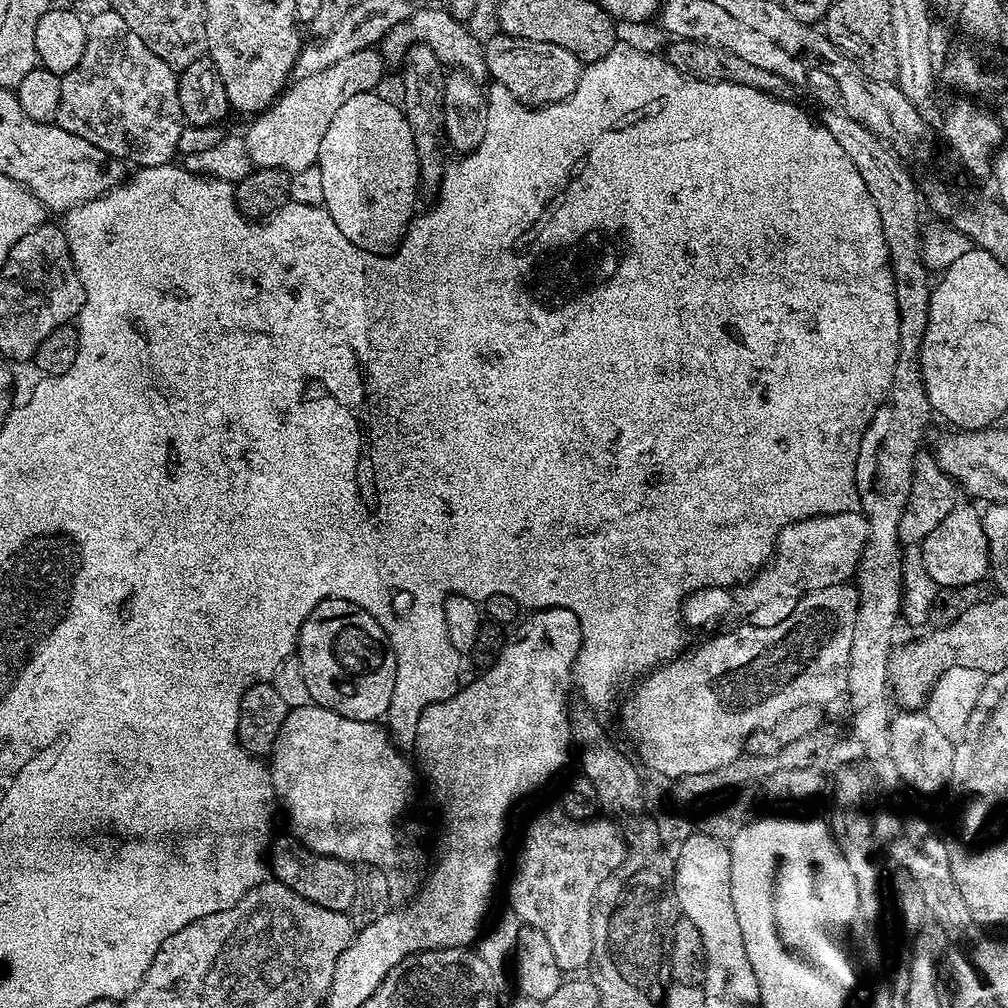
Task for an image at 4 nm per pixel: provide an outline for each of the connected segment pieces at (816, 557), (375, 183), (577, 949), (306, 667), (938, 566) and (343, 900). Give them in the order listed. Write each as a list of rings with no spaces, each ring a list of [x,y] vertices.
[[[859,510],[835,512],[829,516],[811,516],[787,524],[780,532],[771,560],[747,582],[730,588],[703,588],[686,596],[682,605],[683,623],[689,629],[719,629],[724,626],[719,624],[724,624],[727,620],[739,621],[751,617],[748,615],[763,604],[772,604],[775,600],[795,602],[810,592],[851,581],[860,567],[867,537],[868,523],[864,513]]]
[[[379,91],[354,94],[334,114],[334,122],[322,138],[320,147],[320,192],[324,195],[322,207],[334,218],[334,226],[367,252],[384,254],[400,243],[405,228],[412,223],[417,211],[420,167],[418,154],[414,146],[414,134],[410,134],[410,122],[406,122],[403,107],[399,103],[391,104],[380,97]]]
[[[553,810],[553,812],[540,812],[528,825],[524,828],[524,837],[520,840],[520,849],[516,852],[516,865],[512,868],[512,881],[508,884],[508,900],[512,903],[511,911],[514,913],[521,925],[533,928],[534,930],[542,930],[542,934],[546,934],[547,940],[550,942],[551,948],[554,949],[554,958],[558,958],[561,973],[564,974],[580,974],[584,967],[593,963],[592,955],[594,954],[594,926],[592,925],[592,911],[594,910],[594,902],[598,894],[598,888],[602,886],[602,882],[613,879],[624,867],[624,857],[628,854],[628,848],[624,844],[624,839],[615,824],[607,818],[597,818],[595,820],[571,820],[564,812]]]
[[[330,599],[318,602],[311,614],[302,622],[294,655],[300,661],[300,669],[306,678],[312,703],[355,720],[379,721],[387,713],[390,698],[394,694],[396,659],[388,647],[382,626],[378,626],[378,622],[374,622],[374,618],[366,614],[366,610],[345,600]]]
[[[964,506],[956,507],[924,540],[922,545],[924,565],[930,578],[941,589],[961,588],[981,583],[989,575],[988,543],[984,522],[979,511]]]
[[[295,838],[287,839],[271,841],[271,875],[290,890],[294,890],[294,894],[298,894],[326,910],[351,913],[358,879],[357,869],[344,860],[311,852]]]

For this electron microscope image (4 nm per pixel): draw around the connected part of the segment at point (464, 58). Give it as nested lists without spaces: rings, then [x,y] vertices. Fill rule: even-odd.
[[[429,6],[418,10],[410,19],[402,21],[388,31],[382,41],[382,55],[389,65],[399,65],[412,45],[425,44],[430,50],[434,50],[441,64],[451,66],[480,82],[488,76],[484,45],[481,37],[476,37],[468,27],[465,21],[454,19],[442,7]]]

